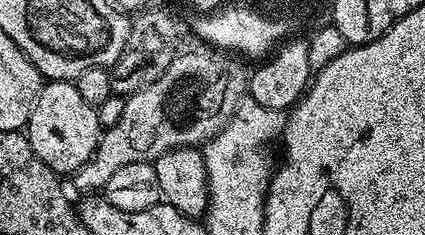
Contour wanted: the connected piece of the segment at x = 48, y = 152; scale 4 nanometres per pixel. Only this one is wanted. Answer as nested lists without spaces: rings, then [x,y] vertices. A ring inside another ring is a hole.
[[[48,80],[34,102],[34,110],[26,125],[26,135],[34,154],[58,174],[74,174],[94,154],[100,141],[101,126],[96,109],[78,94],[71,80]]]

